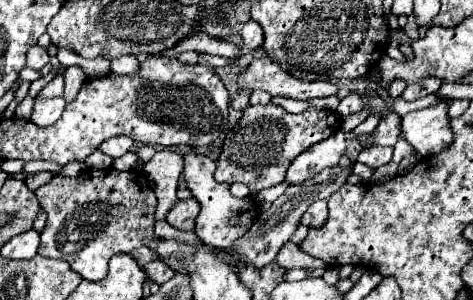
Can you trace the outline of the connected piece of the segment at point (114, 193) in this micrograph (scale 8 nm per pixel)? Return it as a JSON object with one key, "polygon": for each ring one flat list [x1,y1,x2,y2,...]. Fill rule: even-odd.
{"polygon":[[114,168,104,170,82,170,76,178,64,178,64,176,52,176,52,180,44,186,40,186,36,192,36,198,40,206,48,214,46,228,42,232,40,242,40,254,50,258,66,260,84,280,100,280,108,272,108,260,110,256,118,252,132,252,132,256,138,258,138,264,150,264,154,260,162,262,162,256,158,256,152,248,144,244,146,238,154,236,154,212,158,198,154,190,148,186,148,180,144,174,136,172,118,172]]}

